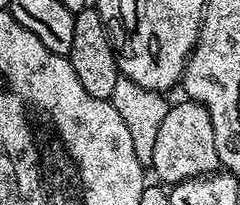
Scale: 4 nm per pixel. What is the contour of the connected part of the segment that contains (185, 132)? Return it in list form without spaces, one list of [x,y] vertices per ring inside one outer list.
[[[180,99],[169,108],[158,139],[154,139],[154,155],[150,166],[156,172],[155,180],[171,187],[195,177],[207,177],[221,168],[218,150],[214,147],[214,127],[210,123],[210,111],[196,101]]]

